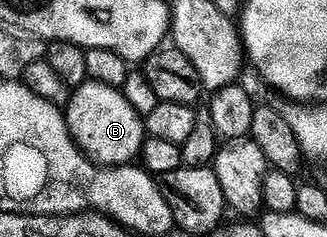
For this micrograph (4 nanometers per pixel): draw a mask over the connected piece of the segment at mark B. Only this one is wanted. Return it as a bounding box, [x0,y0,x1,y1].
[63,80,147,167]

